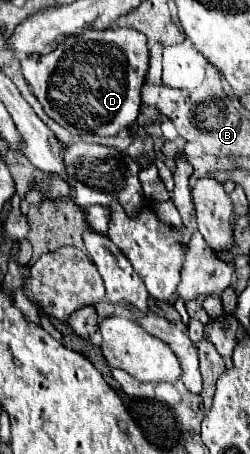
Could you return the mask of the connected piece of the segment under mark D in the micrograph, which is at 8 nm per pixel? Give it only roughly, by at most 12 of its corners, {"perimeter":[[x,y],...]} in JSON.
{"perimeter":[[71,36],[21,60],[45,114],[79,136],[135,122],[147,40]]}

